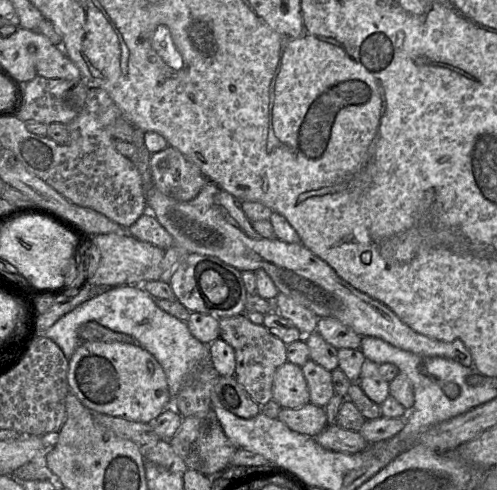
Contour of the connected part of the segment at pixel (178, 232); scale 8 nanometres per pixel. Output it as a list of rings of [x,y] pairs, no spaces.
[[[208,180],[198,195],[186,202],[175,200],[161,193],[154,185],[147,188],[145,193],[147,211],[151,212],[158,222],[168,231],[173,238],[173,245],[165,250],[161,261],[160,280],[169,283],[173,270],[179,260],[188,253],[215,256],[225,263],[235,267],[240,272],[245,270],[264,270],[272,279],[279,293],[282,293],[300,305],[311,310],[319,318],[336,319],[350,327],[360,336],[370,336],[384,340],[394,347],[414,353],[423,357],[442,357],[454,360],[465,367],[473,366],[471,353],[460,340],[443,342],[419,334],[406,325],[389,307],[380,301],[371,298],[352,287],[340,278],[320,257],[306,248],[302,243],[286,243],[278,238],[265,238],[258,234],[252,227],[240,207],[240,202],[232,194],[221,189],[215,183]]]

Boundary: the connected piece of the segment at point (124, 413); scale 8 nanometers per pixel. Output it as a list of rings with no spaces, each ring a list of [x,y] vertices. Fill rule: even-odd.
[[[83,341],[68,360],[67,381],[69,391],[93,413],[151,423],[164,410],[173,406],[163,368],[155,357],[138,343]]]

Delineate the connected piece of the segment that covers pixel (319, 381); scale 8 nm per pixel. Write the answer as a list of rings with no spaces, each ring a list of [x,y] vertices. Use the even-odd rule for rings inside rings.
[[[311,359],[301,369],[309,388],[310,403],[325,408],[334,395],[331,372]]]

